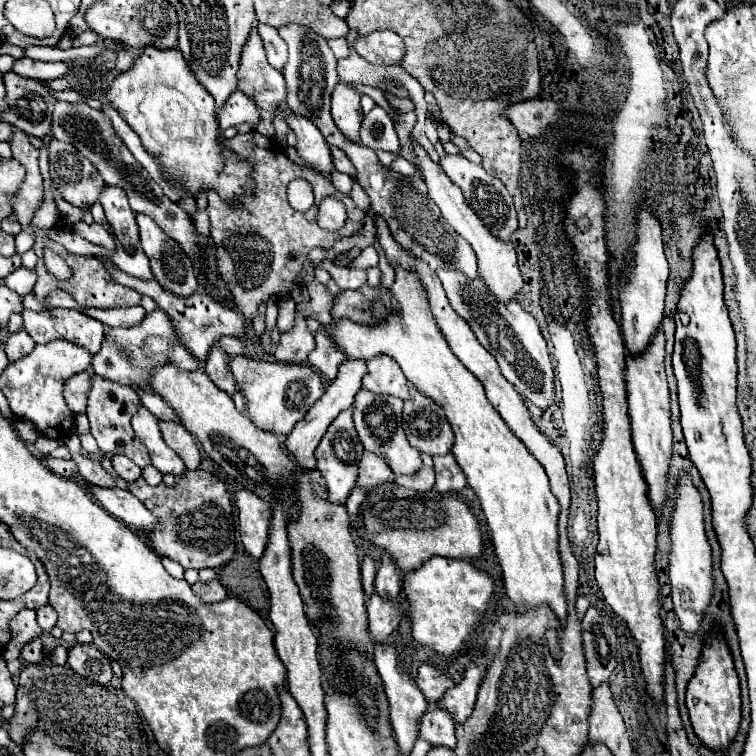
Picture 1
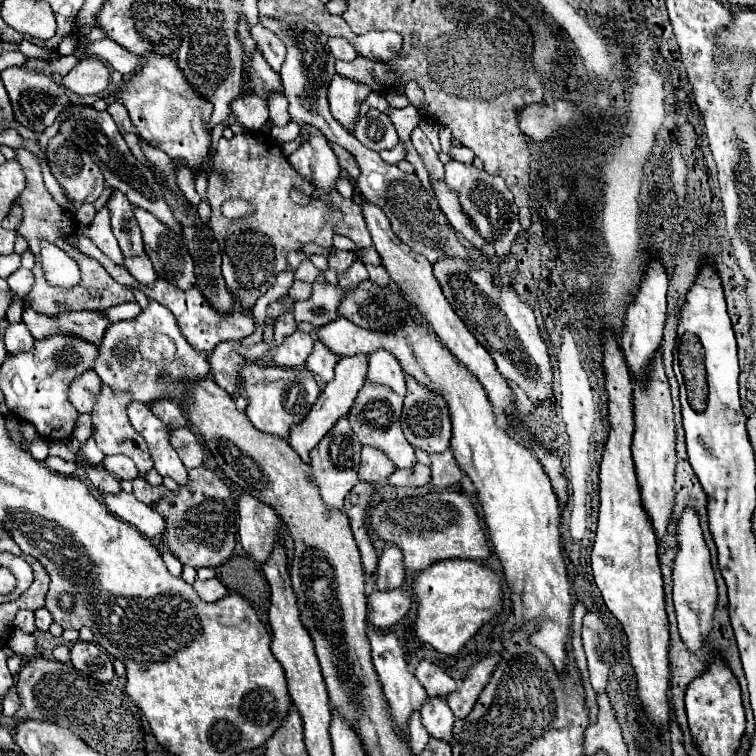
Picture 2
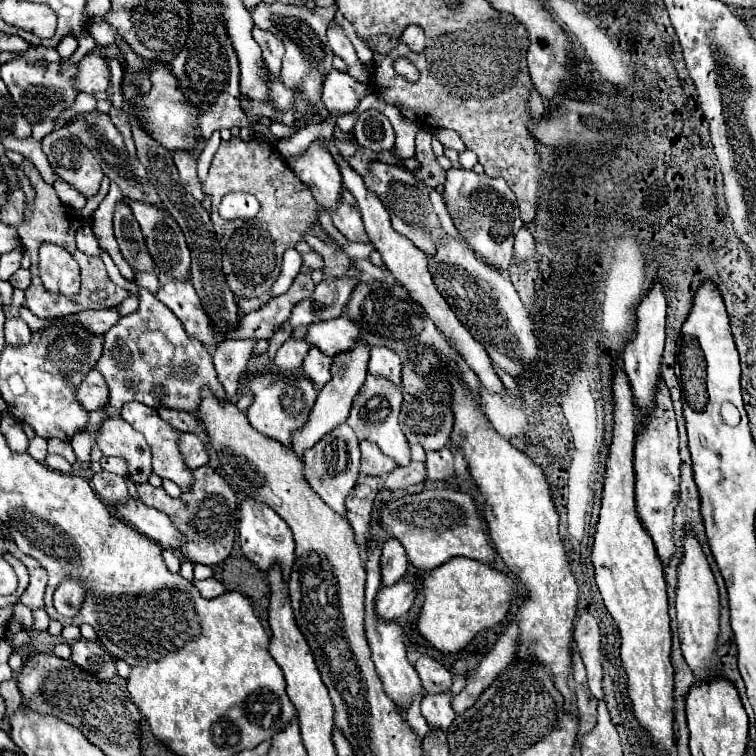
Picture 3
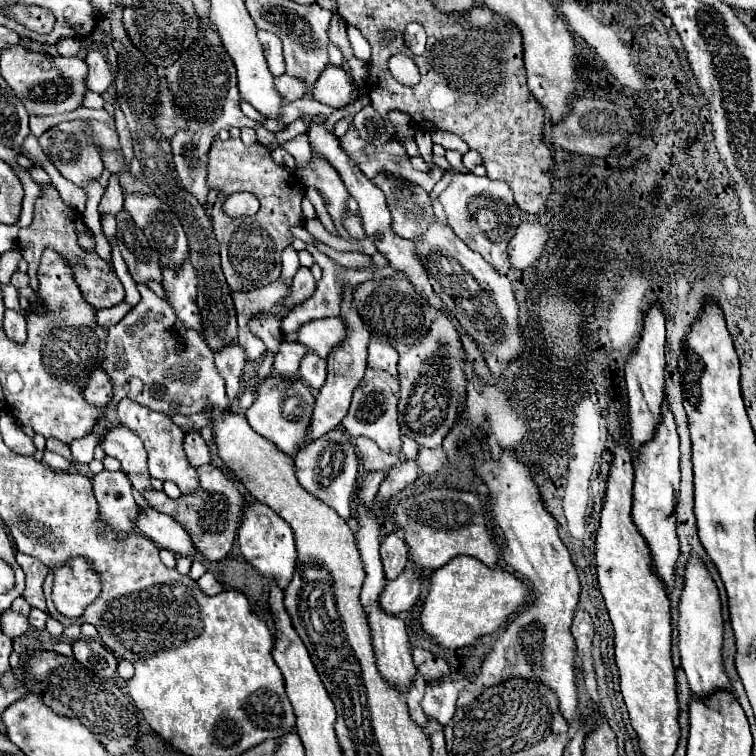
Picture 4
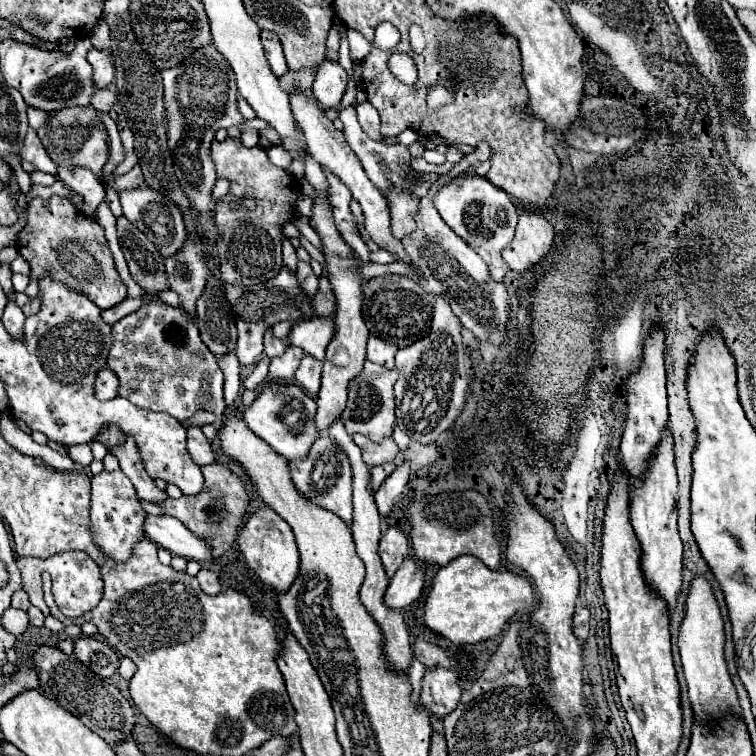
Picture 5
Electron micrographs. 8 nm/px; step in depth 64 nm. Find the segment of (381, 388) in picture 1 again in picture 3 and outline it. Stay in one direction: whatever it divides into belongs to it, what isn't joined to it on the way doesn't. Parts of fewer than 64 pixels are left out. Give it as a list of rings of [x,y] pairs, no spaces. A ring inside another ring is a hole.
[[[384,346],[370,348],[370,362],[368,362],[368,374],[388,378],[394,386],[400,386],[400,374],[402,372],[402,358],[396,356],[394,350],[388,350]]]

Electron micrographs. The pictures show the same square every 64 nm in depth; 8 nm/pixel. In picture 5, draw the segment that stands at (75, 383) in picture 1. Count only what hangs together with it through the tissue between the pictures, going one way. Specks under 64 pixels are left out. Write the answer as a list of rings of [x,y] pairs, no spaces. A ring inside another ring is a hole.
[[[100,368],[96,374],[96,384],[94,384],[94,396],[102,402],[112,400],[116,396],[118,390],[118,378],[108,370],[108,368]]]

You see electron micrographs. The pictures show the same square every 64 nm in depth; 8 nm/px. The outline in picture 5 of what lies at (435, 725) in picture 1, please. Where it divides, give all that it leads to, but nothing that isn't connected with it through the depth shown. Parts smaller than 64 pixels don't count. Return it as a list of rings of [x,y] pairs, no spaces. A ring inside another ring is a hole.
[[[446,668],[426,670],[420,702],[424,704],[430,716],[444,720],[458,706],[458,700],[460,700],[460,686],[454,670]]]

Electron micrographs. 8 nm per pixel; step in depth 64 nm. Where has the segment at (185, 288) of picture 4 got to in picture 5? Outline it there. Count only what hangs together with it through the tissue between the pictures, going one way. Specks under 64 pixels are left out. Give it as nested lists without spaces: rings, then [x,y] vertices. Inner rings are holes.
[[[186,240],[180,256],[172,256],[166,260],[170,290],[180,296],[180,308],[188,316],[196,314],[196,300],[204,290],[208,274],[208,266],[204,266],[204,258],[200,258],[200,254],[202,246],[192,246],[192,242]]]

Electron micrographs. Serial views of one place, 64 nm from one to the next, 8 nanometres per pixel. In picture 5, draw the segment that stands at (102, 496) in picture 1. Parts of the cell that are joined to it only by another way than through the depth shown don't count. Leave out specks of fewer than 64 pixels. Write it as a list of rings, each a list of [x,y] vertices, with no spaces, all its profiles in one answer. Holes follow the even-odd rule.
[[[146,514],[144,532],[148,540],[156,546],[172,552],[174,556],[184,556],[186,560],[210,560],[210,546],[196,538],[178,518],[172,516],[152,516]]]

